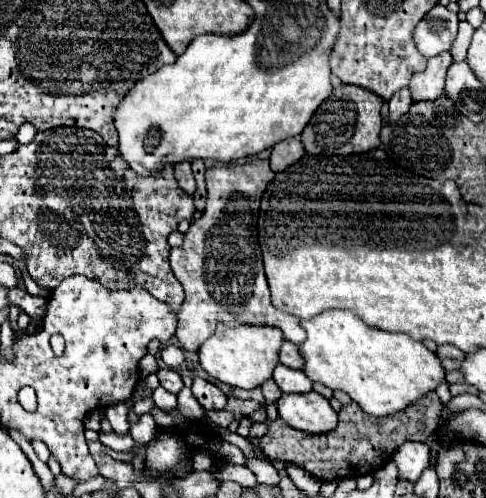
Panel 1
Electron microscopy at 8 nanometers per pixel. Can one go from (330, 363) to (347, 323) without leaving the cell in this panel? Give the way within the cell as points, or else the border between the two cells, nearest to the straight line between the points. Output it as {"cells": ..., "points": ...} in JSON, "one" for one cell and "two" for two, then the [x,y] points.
{"cells":"one","points":[[341,344]]}

